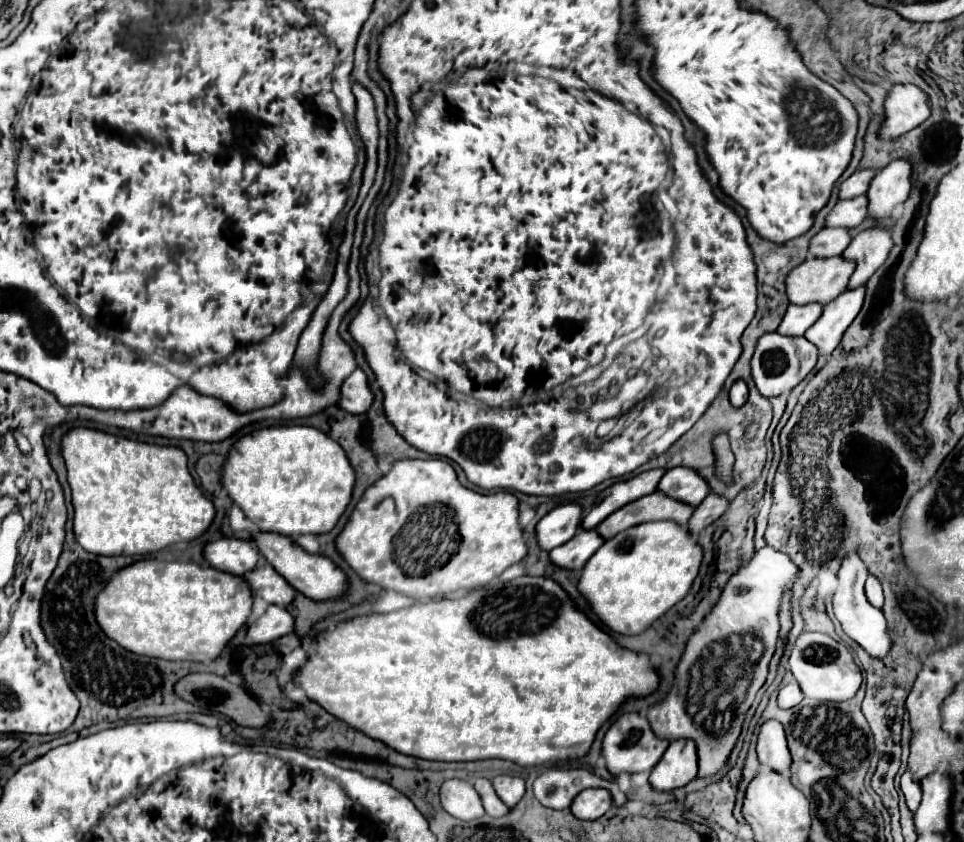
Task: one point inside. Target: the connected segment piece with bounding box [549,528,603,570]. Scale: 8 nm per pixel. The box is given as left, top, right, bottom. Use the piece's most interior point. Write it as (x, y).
(573, 555)

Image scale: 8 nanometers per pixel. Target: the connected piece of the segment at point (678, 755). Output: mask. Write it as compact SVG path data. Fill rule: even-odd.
M679 738L669 744L667 752L653 768L649 780L651 786L667 792L685 786L695 776L697 776L697 746L691 738Z

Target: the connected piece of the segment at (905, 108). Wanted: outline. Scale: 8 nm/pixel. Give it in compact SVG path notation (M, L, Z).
M913 84L891 86L885 100L885 120L877 130L879 138L899 138L925 122L931 114L927 100L929 96Z

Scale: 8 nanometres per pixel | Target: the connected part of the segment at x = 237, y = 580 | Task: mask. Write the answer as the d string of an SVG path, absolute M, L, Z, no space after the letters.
M145 558L115 572L107 586L95 596L93 610L101 630L133 654L161 660L211 662L247 622L251 616L251 606L253 594L241 576L231 576L227 572L199 566L195 562L165 562L157 558Z

